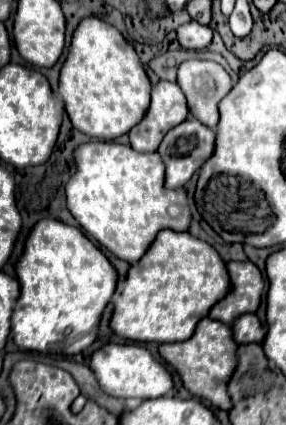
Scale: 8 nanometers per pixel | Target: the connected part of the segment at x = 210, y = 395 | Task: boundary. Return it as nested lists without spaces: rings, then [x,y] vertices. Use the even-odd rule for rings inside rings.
[[[205,317],[199,321],[197,331],[191,339],[181,341],[181,343],[163,343],[159,345],[159,353],[165,357],[167,363],[171,363],[177,369],[177,373],[183,379],[183,385],[193,395],[211,401],[211,405],[219,409],[231,409],[231,399],[227,397],[225,383],[231,379],[231,375],[237,369],[237,363],[239,363],[237,347],[239,345],[233,339],[231,325]]]

